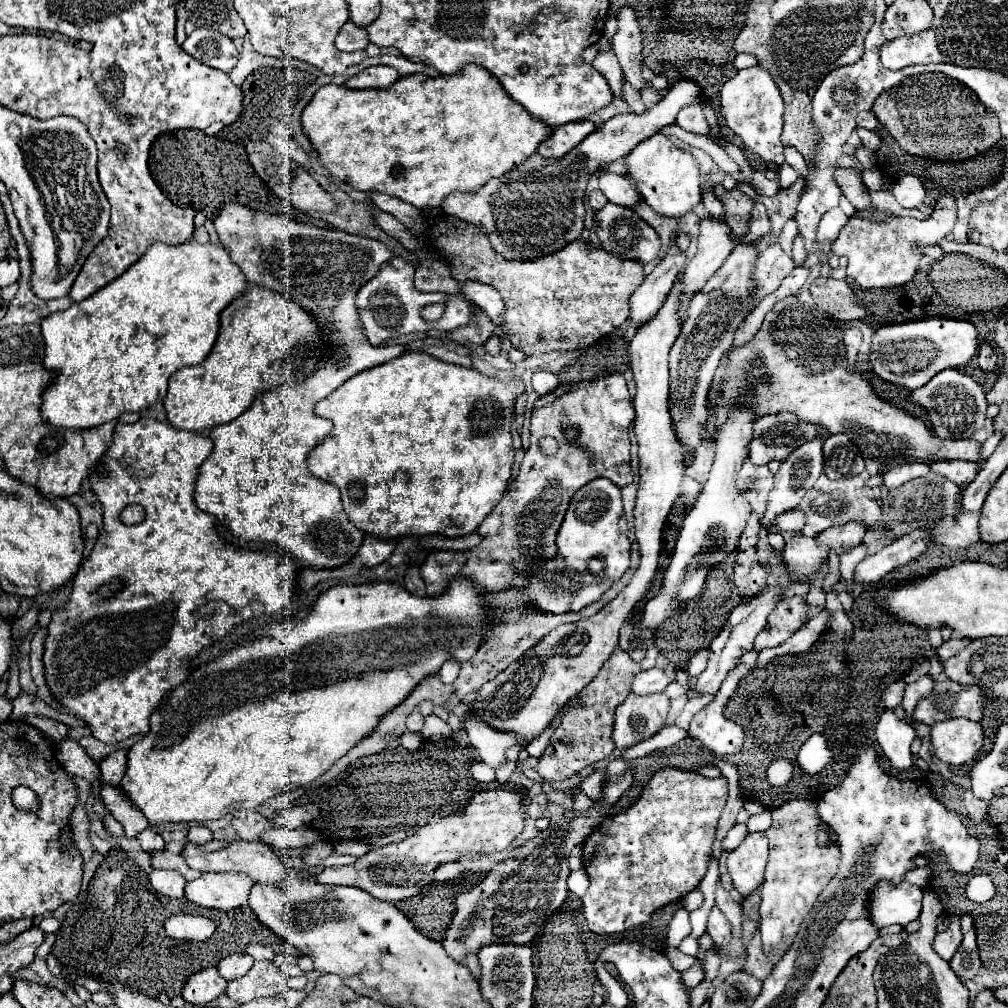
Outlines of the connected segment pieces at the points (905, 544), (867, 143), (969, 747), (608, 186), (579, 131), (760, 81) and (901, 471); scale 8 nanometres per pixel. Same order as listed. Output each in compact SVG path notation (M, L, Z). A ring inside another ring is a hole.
M915 530L915 532L895 540L893 544L885 546L877 554L867 556L855 568L855 580L861 580L865 584L875 584L875 582L883 580L895 568L899 568L911 560L917 560L927 550L927 546L929 546L927 540L929 540L927 532L921 532L921 530Z
M857 128L857 134L859 134L859 138L861 138L861 142L863 142L865 148L869 148L869 150L879 150L881 140L879 140L879 136L877 136L875 132L865 130L865 128Z
M951 718L931 726L933 752L941 762L961 766L973 760L983 744L983 730L979 722L967 718Z
M607 170L597 172L599 176L599 188L609 198L609 202L623 206L623 208L635 208L641 204L639 192L619 174L611 174Z
M581 120L581 122L569 122L563 126L553 128L551 136L539 144L539 154L543 158L561 158L569 150L573 150L581 140L585 140L587 134L591 134L597 126L591 120Z
M761 66L739 70L731 80L721 86L719 92L719 106L721 116L725 118L727 126L741 136L743 144L753 150L761 160L781 166L785 162L783 144L781 144L781 130L783 130L783 112L785 104L777 84L773 82L771 74Z
M911 462L911 464L899 464L899 466L893 466L889 470L885 470L881 476L883 476L883 486L889 488L889 490L895 490L899 488L901 484L913 480L913 478L919 478L919 476L925 476L929 472L929 464L923 464L923 462Z

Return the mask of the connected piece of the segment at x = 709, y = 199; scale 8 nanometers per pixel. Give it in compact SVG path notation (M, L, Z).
M707 190L707 192L705 192L703 204L705 204L705 208L707 208L707 212L709 212L711 216L723 218L723 204L719 204L719 200L717 200L715 194L713 194L713 190Z

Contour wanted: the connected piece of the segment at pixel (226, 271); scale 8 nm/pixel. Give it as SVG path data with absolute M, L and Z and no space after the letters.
M195 240L179 244L179 246L169 246L163 242L151 244L147 248L147 252L141 256L141 260L135 262L127 272L123 272L123 276L115 278L111 284L107 284L99 292L95 292L93 296L85 298L83 302L75 302L65 312L51 314L41 322L41 330L43 330L43 338L45 338L45 368L61 372L61 376L55 380L55 384L51 384L43 394L43 404L41 404L43 420L49 424L55 424L55 426L65 426L65 428L93 428L93 426L119 418L123 412L139 412L155 402L161 402L163 396L167 394L167 380L173 372L177 372L183 366L195 366L207 358L207 354L211 352L211 348L217 340L221 312L233 300L243 296L245 288L247 288L247 278L243 276L241 268L237 264L233 264L233 260L223 244L211 244L211 242L199 244Z

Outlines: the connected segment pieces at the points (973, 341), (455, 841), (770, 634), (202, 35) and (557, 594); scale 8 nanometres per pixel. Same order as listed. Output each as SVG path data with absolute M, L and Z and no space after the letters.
M933 316L923 320L911 320L911 324L887 324L879 328L871 340L871 372L897 386L915 390L927 384L937 372L945 368L957 368L969 362L979 348L977 328L967 320L953 320L945 316Z
M509 790L477 792L463 812L431 822L403 842L375 848L361 856L355 864L323 868L323 872L315 874L315 880L319 884L357 886L377 900L395 904L399 900L415 896L423 886L427 886L433 878L433 870L441 866L441 860L455 860L457 854L465 852L481 854L507 848L515 840L515 836L523 832L523 822L525 812L521 794L511 794Z
M793 596L793 598L781 600L773 608L771 616L767 618L767 624L765 624L763 632L757 636L755 650L775 648L775 646L783 644L807 620L809 620L809 604L803 598Z
M195 28L183 42L183 50L195 60L223 72L231 72L239 60L233 40L207 28Z
M607 478L585 484L575 492L555 542L555 558L535 568L525 584L525 604L547 614L581 612L585 606L597 602L629 568L631 540L623 514L621 490Z

